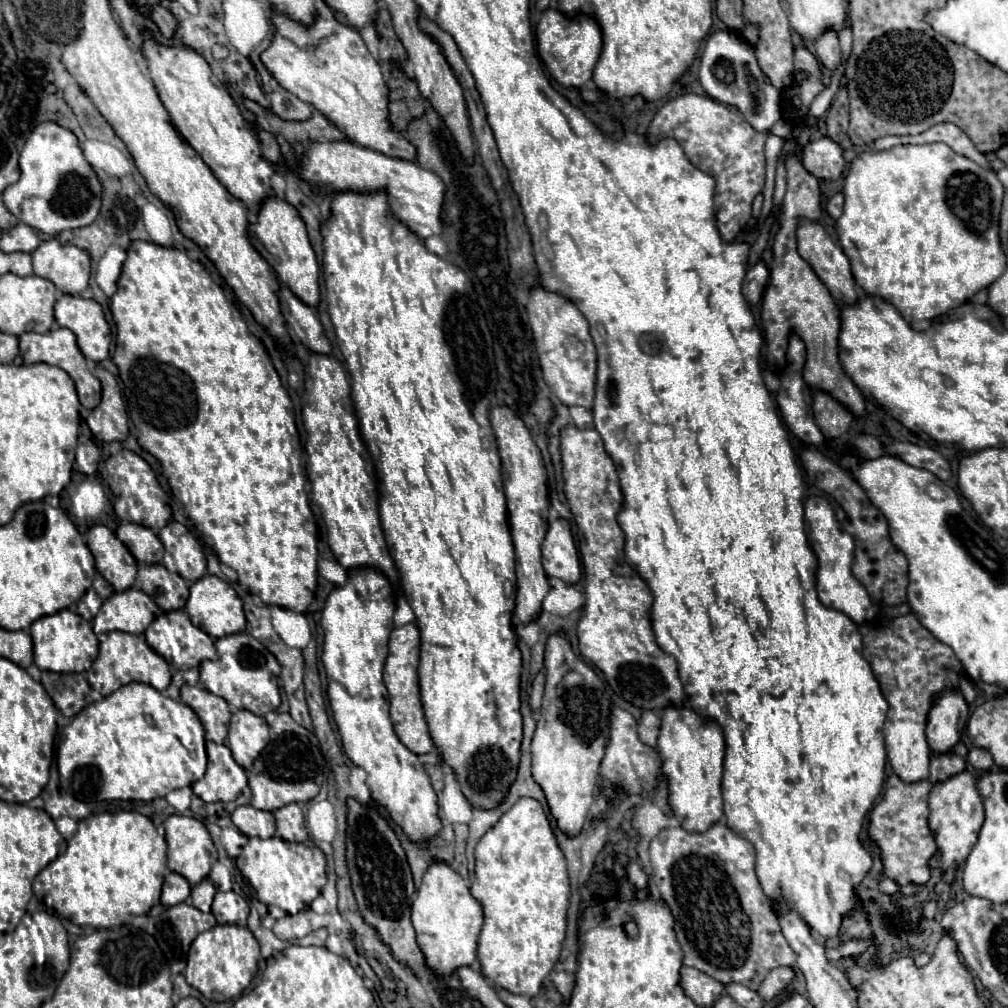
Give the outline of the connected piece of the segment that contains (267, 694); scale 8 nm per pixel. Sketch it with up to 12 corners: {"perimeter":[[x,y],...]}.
{"perimeter":[[249,634],[215,640],[201,684],[257,716],[281,704],[279,662]]}

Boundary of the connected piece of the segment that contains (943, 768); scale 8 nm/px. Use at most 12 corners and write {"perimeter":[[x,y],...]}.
{"perimeter":[[955,752],[931,754],[929,782],[947,780],[967,766]]}

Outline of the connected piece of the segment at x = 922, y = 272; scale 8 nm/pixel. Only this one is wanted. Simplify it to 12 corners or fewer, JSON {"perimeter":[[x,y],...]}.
{"perimeter":[[945,144],[861,152],[839,244],[913,328],[1005,270],[1003,184]]}

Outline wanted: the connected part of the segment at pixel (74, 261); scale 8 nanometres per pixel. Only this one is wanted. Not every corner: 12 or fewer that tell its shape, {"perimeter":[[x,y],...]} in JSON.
{"perimeter":[[51,238],[33,254],[33,274],[63,294],[91,276],[89,254]]}

